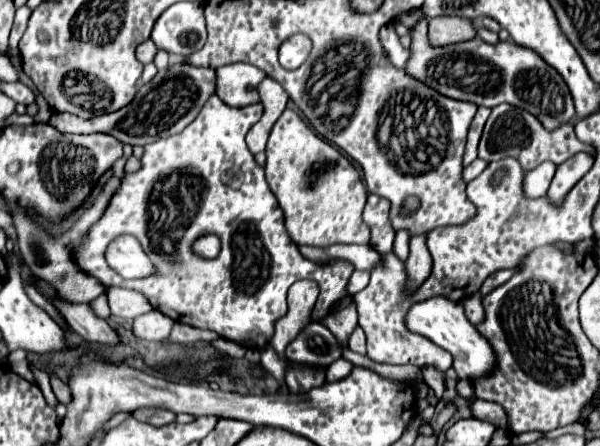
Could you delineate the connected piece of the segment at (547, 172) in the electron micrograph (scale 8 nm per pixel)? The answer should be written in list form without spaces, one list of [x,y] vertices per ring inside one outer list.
[[[542,163],[540,167],[532,169],[526,175],[526,181],[524,181],[524,193],[528,197],[540,197],[540,195],[544,195],[548,191],[548,187],[550,187],[554,171],[556,171],[554,163]]]

